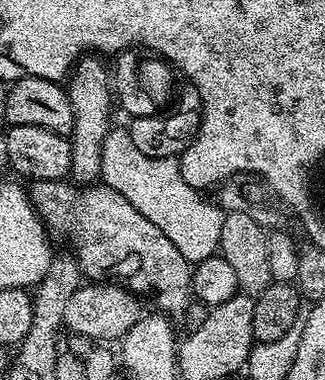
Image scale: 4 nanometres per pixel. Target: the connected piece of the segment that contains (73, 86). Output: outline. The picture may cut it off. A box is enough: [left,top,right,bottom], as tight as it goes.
[66,55,112,184]

